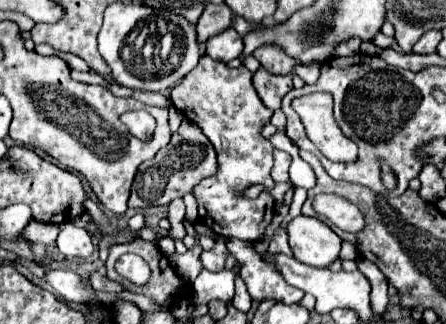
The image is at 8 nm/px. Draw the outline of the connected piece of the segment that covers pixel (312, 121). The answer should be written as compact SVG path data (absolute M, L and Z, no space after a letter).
M308 94L292 100L292 108L302 118L308 138L320 148L332 148L334 142L352 142L336 124L330 94Z

